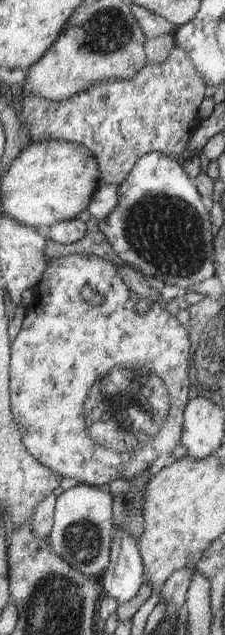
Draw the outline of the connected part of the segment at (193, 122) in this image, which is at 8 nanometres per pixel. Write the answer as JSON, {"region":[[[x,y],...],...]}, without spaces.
{"region":[[[176,46],[163,63],[146,62],[132,79],[99,81],[68,100],[55,102],[39,95],[26,95],[20,101],[19,119],[21,125],[28,126],[31,142],[65,141],[89,149],[99,164],[101,183],[119,185],[131,173],[136,161],[145,154],[161,152],[179,162],[191,136],[202,122],[198,117],[198,109],[205,98],[205,89],[206,84],[187,56],[187,50]]]}

